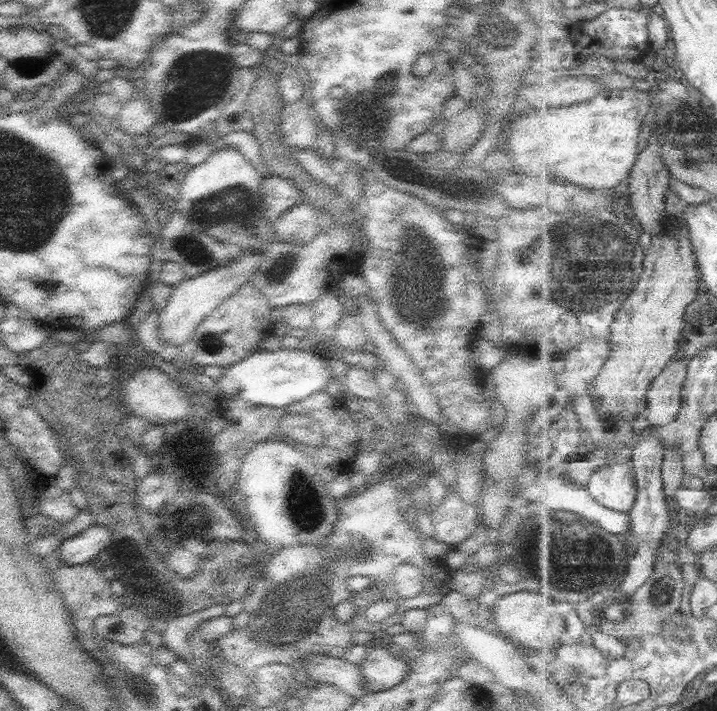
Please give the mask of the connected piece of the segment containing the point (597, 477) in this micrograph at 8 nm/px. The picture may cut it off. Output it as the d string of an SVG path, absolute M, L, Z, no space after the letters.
M631 462L601 466L586 487L598 502L614 511L629 513L637 503L639 484Z

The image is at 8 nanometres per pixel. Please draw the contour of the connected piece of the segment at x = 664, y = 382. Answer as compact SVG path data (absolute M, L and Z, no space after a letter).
M690 358L676 359L653 382L649 392L649 407L642 415L651 426L663 427L674 422L683 407L683 392L689 375Z

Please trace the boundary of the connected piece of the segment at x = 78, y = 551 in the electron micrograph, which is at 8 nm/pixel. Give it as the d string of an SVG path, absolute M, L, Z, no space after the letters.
M94 524L84 532L63 541L56 551L70 566L90 565L94 559L98 559L99 553L111 545L112 531L110 527Z

